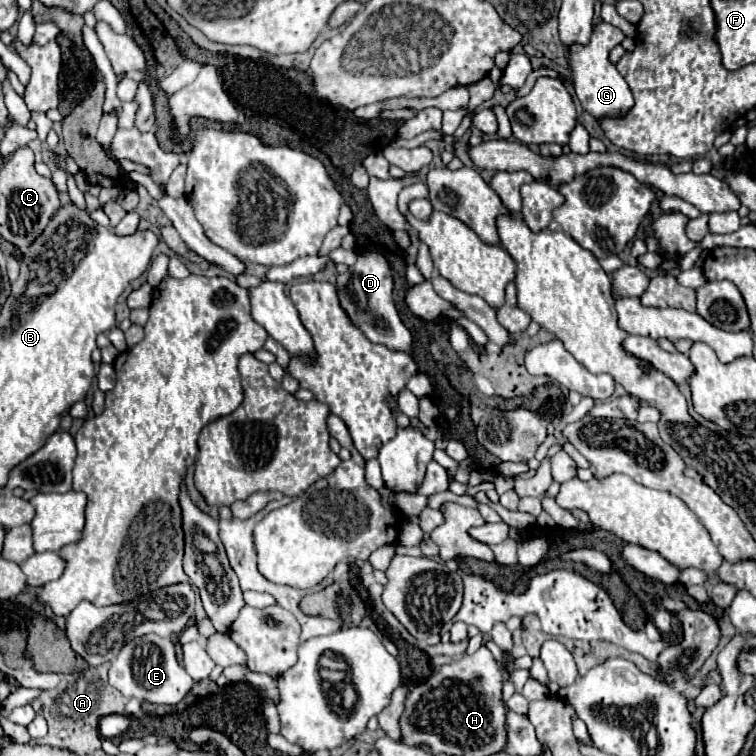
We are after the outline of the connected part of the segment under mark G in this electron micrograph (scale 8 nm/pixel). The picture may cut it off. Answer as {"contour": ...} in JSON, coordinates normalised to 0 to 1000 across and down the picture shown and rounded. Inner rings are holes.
{"contour":[[[792,30],[782,46],[782,57],[779,60],[758,60],[753,62],[753,78],[755,78],[755,99],[758,99],[758,115],[761,115],[761,126],[766,131],[766,136],[771,139],[771,144],[776,149],[782,149],[790,157],[800,157],[800,155],[827,155],[835,144],[837,144],[837,126],[835,118],[829,112],[829,107],[819,99],[816,89],[803,78],[806,67],[813,60],[821,58],[827,52],[824,41],[819,41],[816,36],[806,33],[806,30]]]}

